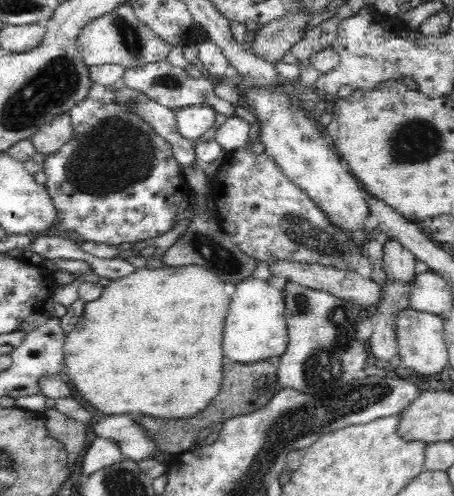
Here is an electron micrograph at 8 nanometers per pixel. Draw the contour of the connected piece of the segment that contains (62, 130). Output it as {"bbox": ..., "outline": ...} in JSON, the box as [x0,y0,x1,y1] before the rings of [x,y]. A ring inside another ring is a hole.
{"bbox":[31,111,73,156],"outline":[[[66,111],[42,125],[31,137],[31,140],[38,153],[49,156],[50,153],[57,152],[62,145],[71,140],[73,131],[70,112]]]}

